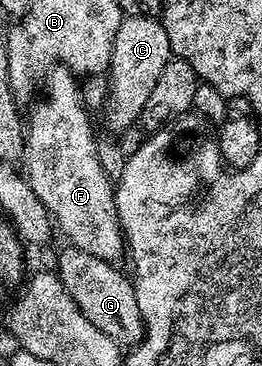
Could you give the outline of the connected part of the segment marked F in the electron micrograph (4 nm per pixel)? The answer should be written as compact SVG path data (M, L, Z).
M55 68L46 75L45 82L47 81L47 99L44 102L39 102L31 110L31 118L26 119L25 122L25 145L23 147L22 161L27 162L27 171L25 171L25 177L33 188L33 192L37 192L37 200L41 200L41 204L45 204L48 214L51 215L54 225L63 229L63 234L67 237L66 241L70 245L75 246L78 250L84 250L89 252L93 256L97 256L101 260L115 264L120 260L119 257L124 257L125 243L123 240L123 229L119 223L119 216L117 214L117 208L115 207L115 192L113 189L113 179L107 175L105 168L101 168L101 160L99 159L99 148L97 145L97 137L95 138L95 130L91 127L92 115L89 113L86 106L81 101L81 86L77 81L76 75L72 74L70 70L66 68Z

